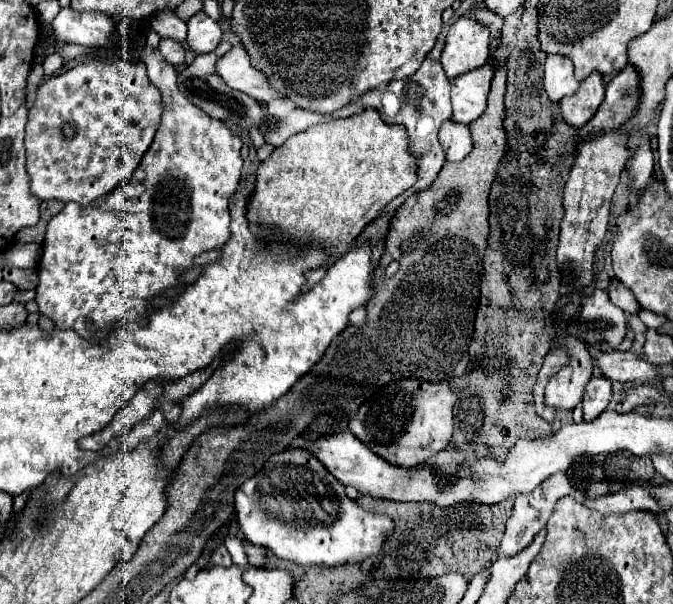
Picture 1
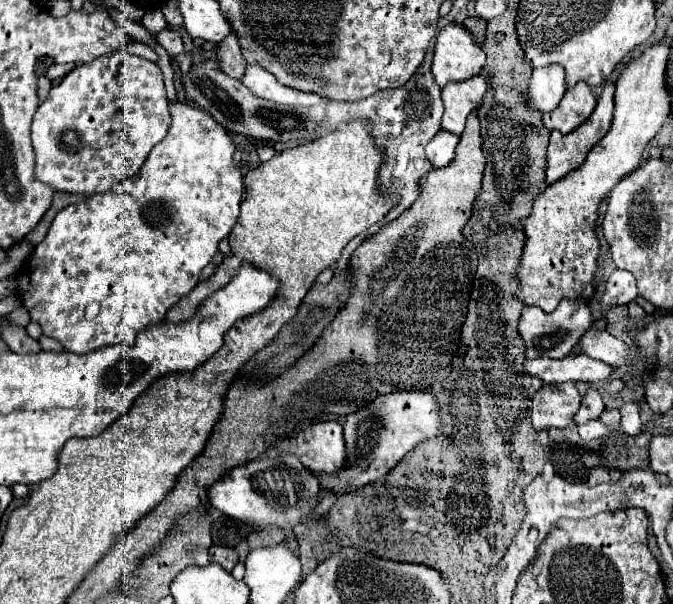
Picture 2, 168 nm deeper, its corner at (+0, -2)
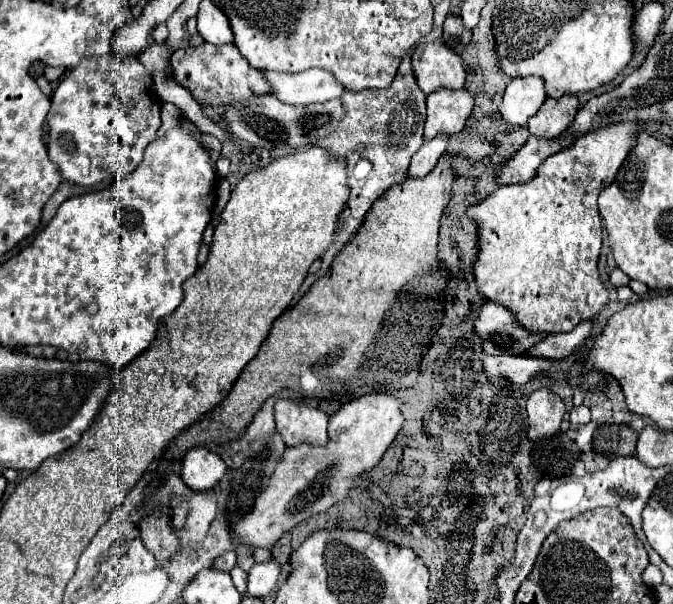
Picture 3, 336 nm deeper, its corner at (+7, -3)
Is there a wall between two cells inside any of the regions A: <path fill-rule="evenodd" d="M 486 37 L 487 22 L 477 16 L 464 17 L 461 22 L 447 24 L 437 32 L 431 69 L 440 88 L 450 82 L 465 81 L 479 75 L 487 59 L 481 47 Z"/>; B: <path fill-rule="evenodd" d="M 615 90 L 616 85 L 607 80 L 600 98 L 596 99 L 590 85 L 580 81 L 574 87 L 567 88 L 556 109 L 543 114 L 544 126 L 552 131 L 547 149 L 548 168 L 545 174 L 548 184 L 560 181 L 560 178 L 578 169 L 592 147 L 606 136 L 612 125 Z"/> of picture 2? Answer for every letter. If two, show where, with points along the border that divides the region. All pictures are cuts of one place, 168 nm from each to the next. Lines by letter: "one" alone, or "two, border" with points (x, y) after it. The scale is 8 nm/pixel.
A: two, border (460, 22), (471, 34), (480, 46)
B: two, border (597, 99), (591, 114), (578, 127), (567, 133), (562, 133), (555, 129), (552, 131)

